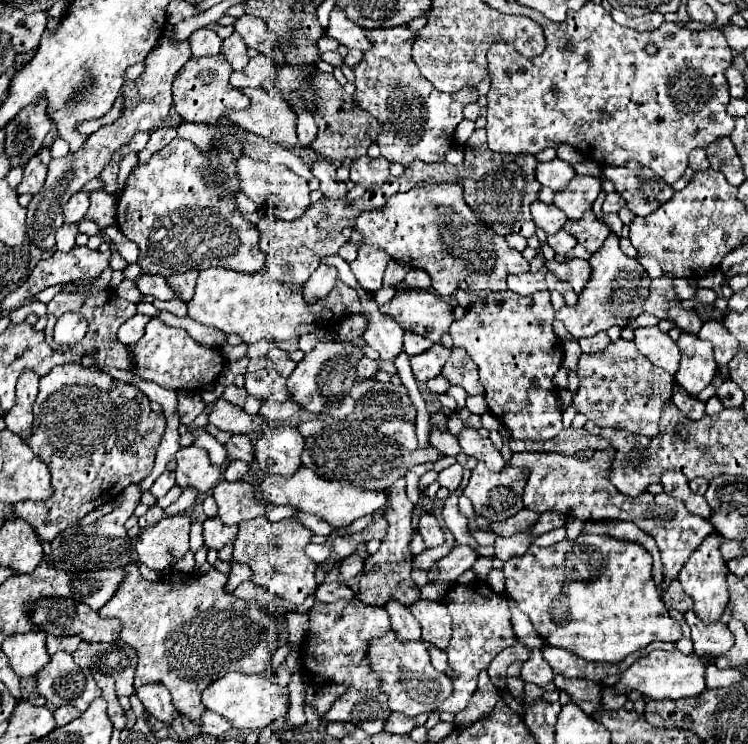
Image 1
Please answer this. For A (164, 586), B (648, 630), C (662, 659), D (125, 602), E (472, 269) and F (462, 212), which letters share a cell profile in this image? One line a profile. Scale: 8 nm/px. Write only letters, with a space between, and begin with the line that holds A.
A D
B
C
E F

